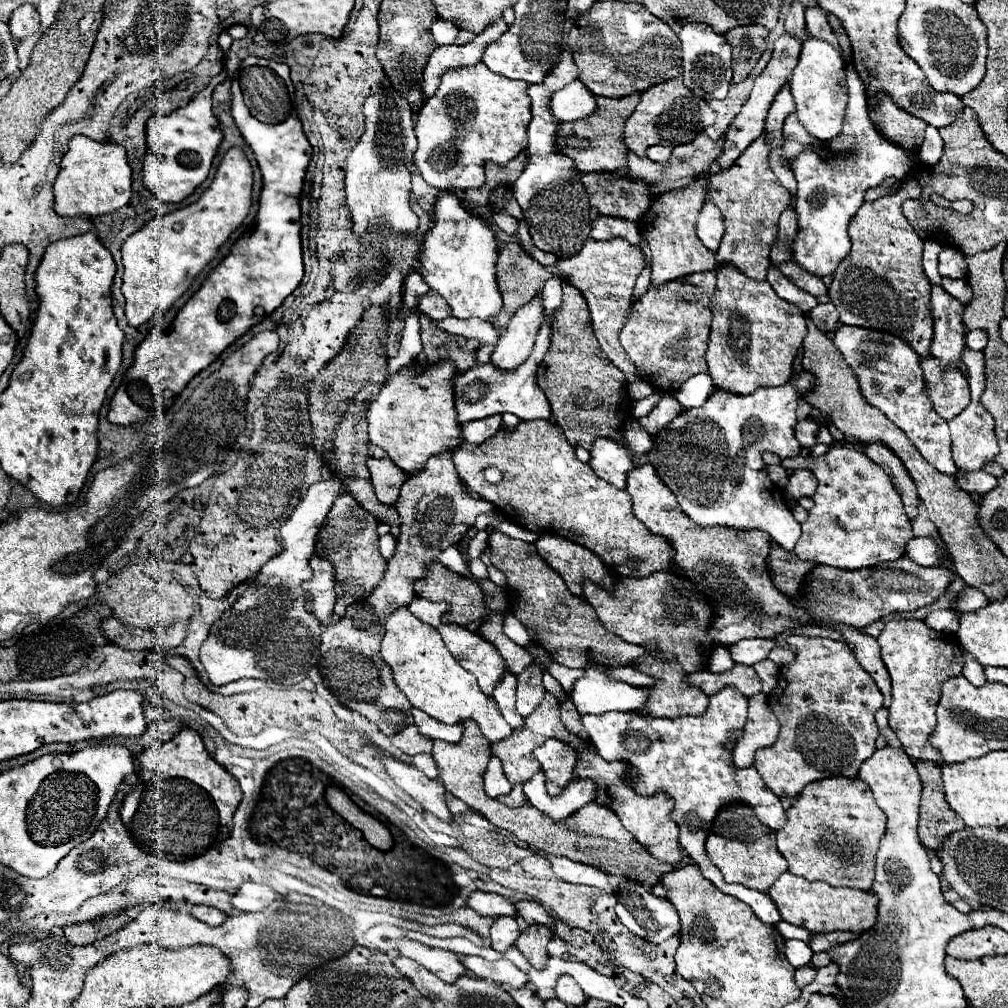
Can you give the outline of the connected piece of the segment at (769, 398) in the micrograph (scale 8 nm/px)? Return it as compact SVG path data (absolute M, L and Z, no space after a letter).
M800 371L798 377L790 379L782 387L758 389L752 395L730 395L726 391L714 391L712 397L698 409L688 409L678 415L668 429L654 437L654 449L648 453L650 463L656 467L660 479L676 495L680 509L700 527L732 527L732 529L760 529L766 531L780 547L792 551L800 539L800 523L792 517L790 509L784 505L784 495L768 479L766 463L762 461L764 451L772 451L778 457L796 457L802 447L794 437L794 427L798 423L796 405L802 393L814 387L810 373Z

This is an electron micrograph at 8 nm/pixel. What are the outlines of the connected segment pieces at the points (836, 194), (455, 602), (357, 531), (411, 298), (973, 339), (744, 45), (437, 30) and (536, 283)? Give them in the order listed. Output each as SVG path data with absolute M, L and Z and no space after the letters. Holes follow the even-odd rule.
M852 65L846 67L848 71L848 105L846 105L846 119L842 135L836 137L830 145L838 155L838 163L830 161L824 163L816 153L810 149L802 151L792 161L792 171L798 181L796 191L796 213L798 213L798 237L792 247L792 257L798 265L818 277L832 275L840 261L850 253L850 237L848 237L848 223L856 215L858 207L864 203L864 193L870 187L878 187L888 177L902 179L910 167L914 155L904 151L902 147L882 141L882 137L872 127L872 121L866 111L866 95L864 85L858 79L858 73ZM806 233L814 233L810 243L806 243Z
M436 559L432 565L428 565L426 575L422 579L416 579L414 591L418 597L430 601L446 601L452 605L450 613L442 617L442 623L470 625L484 613L484 595L478 583L450 571Z
M342 493L334 501L326 519L322 521L322 527L318 529L314 553L334 565L334 579L336 579L334 613L338 617L344 615L344 611L350 603L366 599L376 589L380 579L384 577L386 559L378 551L376 527L378 527L378 519L374 515L370 515L366 509L362 509L352 495Z
M410 271L406 275L404 285L402 285L402 305L400 305L400 313L398 313L400 319L404 319L410 313L420 315L418 305L420 305L420 297L426 293L426 289L430 289L430 287L424 283L420 273Z
M976 329L976 331L968 331L968 333L966 333L966 345L968 345L970 349L974 349L974 351L982 351L982 349L986 347L986 343L988 343L988 335L982 333L980 329Z
M740 25L724 33L724 39L730 43L734 57L732 83L740 83L750 75L750 71L766 49L766 37L768 31L762 25Z
M436 19L436 23L432 25L432 35L438 45L450 45L456 39L456 25L442 21L442 19Z
M508 241L502 245L500 253L498 253L498 261L496 261L496 283L498 283L498 289L500 289L500 295L504 299L504 305L502 305L502 311L500 315L496 317L496 323L500 329L506 329L508 321L512 319L512 315L524 307L526 303L530 303L530 299L534 299L534 295L544 287L546 279L552 279L556 277L554 271L550 271L548 267L536 263L534 259L530 259L516 241Z

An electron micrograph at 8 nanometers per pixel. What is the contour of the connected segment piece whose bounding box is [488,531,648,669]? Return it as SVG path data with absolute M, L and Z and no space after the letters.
M500 531L490 535L490 561L492 565L502 571L508 579L506 585L506 599L512 613L522 621L526 631L530 633L532 641L546 649L546 653L560 665L582 669L592 659L612 665L612 667L626 667L642 663L646 657L646 649L640 645L630 645L622 641L618 635L610 633L596 617L594 607L590 603L582 603L582 599L574 597L562 577L538 555L536 547L526 541L512 539Z

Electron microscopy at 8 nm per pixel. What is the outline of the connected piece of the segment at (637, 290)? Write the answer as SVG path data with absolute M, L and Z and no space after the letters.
M644 267L644 271L640 273L638 281L636 281L636 287L634 287L634 299L640 299L650 287L650 267Z

